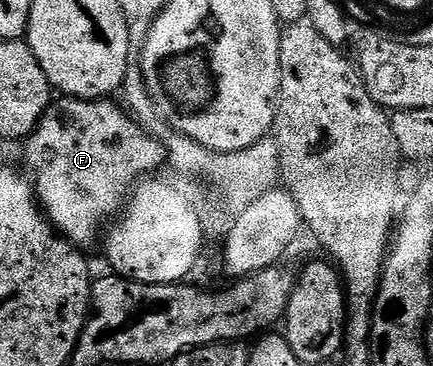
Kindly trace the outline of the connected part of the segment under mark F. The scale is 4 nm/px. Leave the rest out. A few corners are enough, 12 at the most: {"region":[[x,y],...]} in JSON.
{"region":[[62,96],[24,142],[49,224],[96,243],[167,158],[113,99]]}

